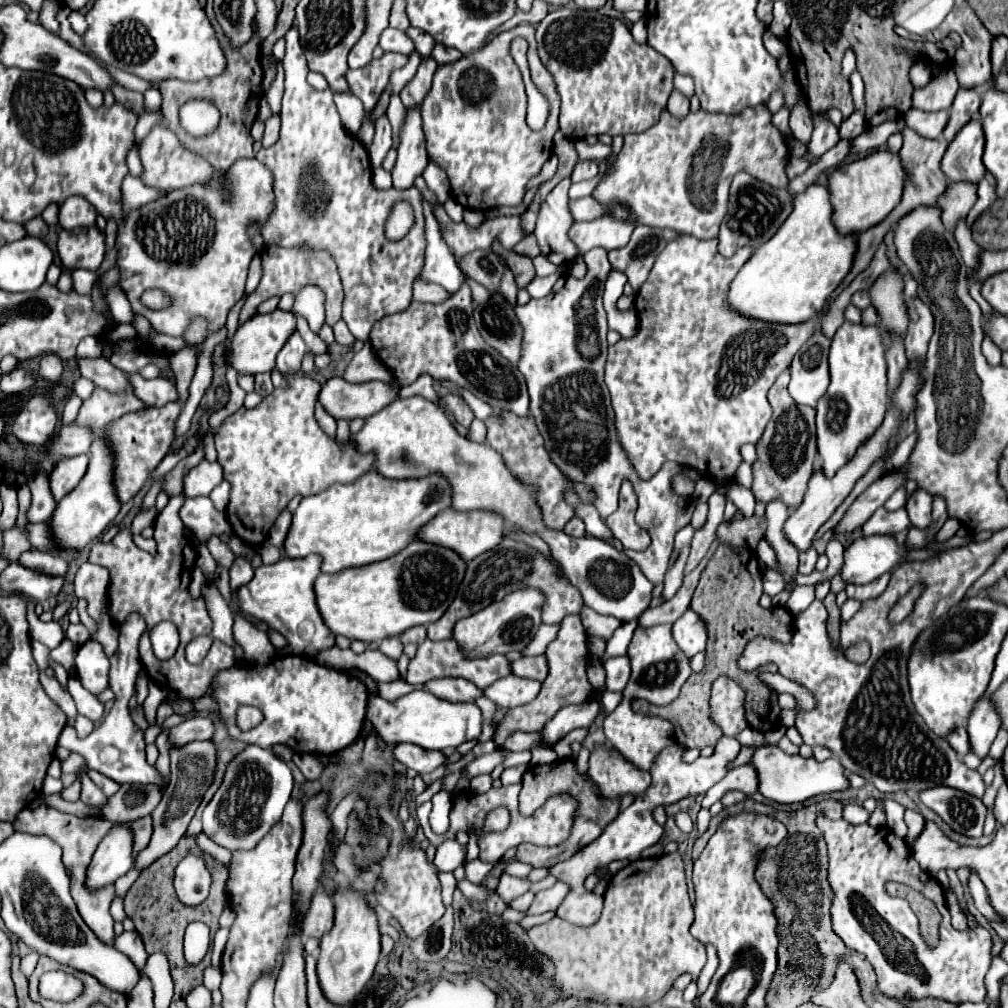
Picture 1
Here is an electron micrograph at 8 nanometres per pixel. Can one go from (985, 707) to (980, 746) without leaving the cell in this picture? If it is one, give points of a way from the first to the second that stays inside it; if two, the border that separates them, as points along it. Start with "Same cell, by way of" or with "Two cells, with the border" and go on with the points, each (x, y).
Same cell, by way of (977, 726)

